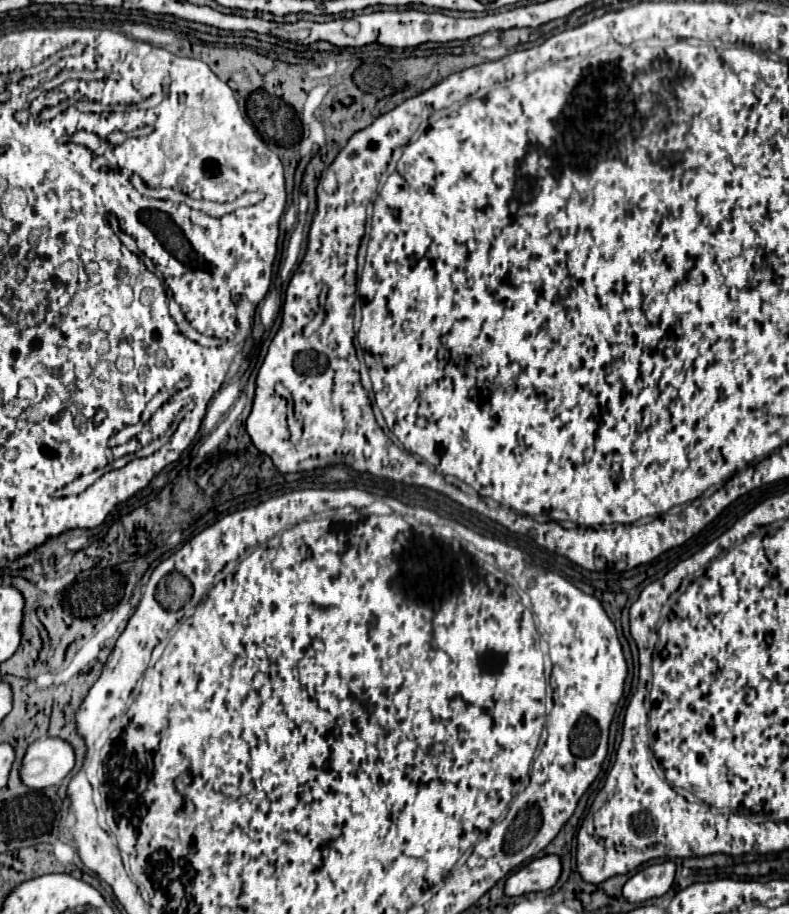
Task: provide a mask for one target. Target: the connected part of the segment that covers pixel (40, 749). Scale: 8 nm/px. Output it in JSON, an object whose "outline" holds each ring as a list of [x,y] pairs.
{"outline":[[[40,737],[34,741],[22,761],[20,777],[32,789],[58,785],[76,765],[72,745],[60,737]]]}

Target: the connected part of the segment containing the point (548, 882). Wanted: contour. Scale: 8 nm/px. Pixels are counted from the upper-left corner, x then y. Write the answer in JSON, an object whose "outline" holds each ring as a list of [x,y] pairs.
{"outline":[[[544,855],[532,859],[506,879],[506,895],[524,895],[532,891],[546,891],[556,885],[562,873],[562,861],[558,855]]]}

